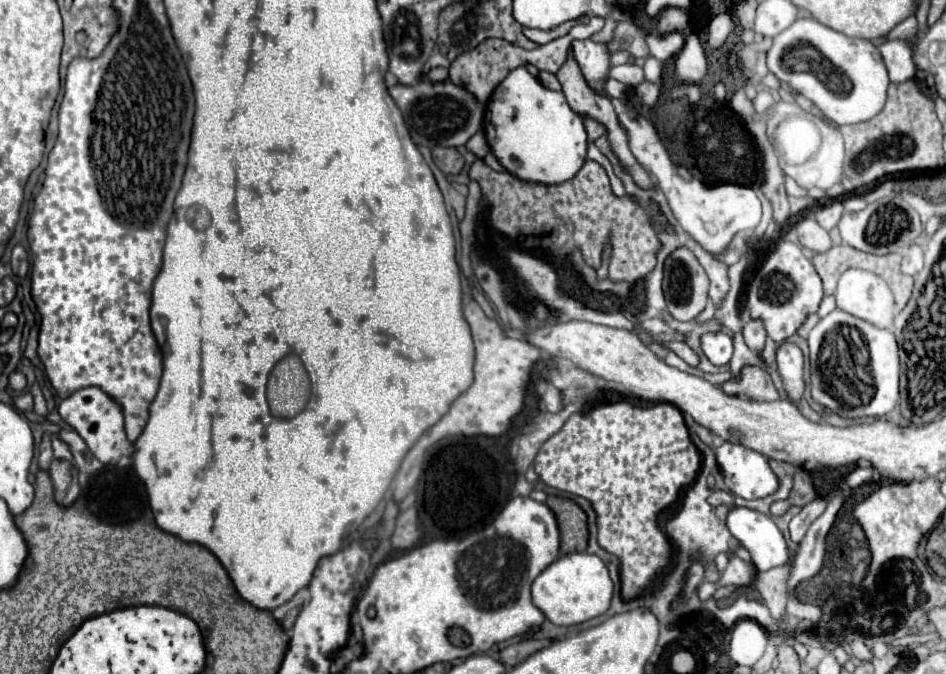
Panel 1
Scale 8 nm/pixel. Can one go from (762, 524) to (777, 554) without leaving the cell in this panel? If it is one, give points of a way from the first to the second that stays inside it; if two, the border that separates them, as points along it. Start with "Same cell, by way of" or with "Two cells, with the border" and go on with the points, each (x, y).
Same cell, by way of (778, 553)

